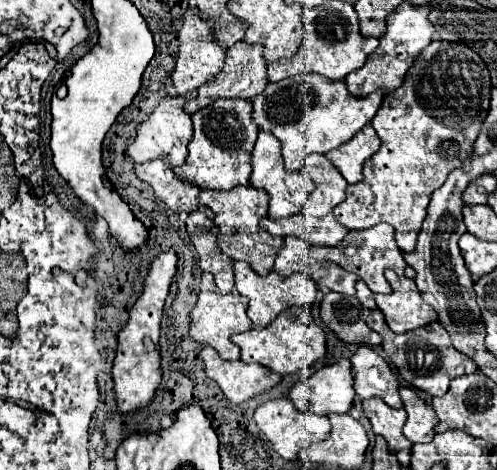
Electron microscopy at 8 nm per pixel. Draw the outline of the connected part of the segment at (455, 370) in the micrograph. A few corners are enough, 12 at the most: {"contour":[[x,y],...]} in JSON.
{"contour":[[382,311],[366,323],[402,379],[432,397],[478,371],[438,321],[390,333]]}

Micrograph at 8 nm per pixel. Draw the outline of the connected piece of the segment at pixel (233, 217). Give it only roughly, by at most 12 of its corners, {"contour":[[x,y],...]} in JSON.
{"contour":[[252,185],[202,189],[218,247],[260,275],[282,237],[260,229],[268,193]]}

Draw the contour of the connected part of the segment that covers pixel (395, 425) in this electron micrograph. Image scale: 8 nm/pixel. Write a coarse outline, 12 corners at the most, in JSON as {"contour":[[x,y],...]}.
{"contour":[[382,399],[362,401],[372,431],[392,453],[412,447],[402,435],[404,409]]}

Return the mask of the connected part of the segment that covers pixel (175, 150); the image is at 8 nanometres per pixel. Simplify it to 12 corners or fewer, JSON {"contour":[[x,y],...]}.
{"contour":[[164,97],[138,127],[136,163],[170,155],[184,165],[192,137],[186,97]]}

